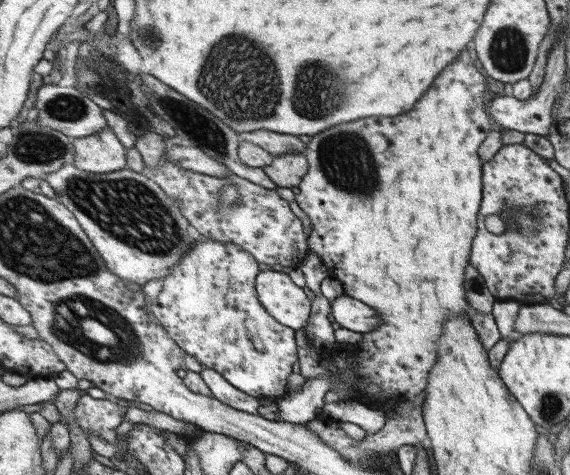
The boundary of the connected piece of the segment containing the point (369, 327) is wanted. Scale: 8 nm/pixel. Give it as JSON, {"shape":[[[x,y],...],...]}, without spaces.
{"shape":[[[346,294],[331,302],[330,316],[334,317],[341,328],[356,333],[370,333],[380,327],[382,318],[378,318],[376,314],[379,316],[371,305],[364,304],[363,301]]]}

